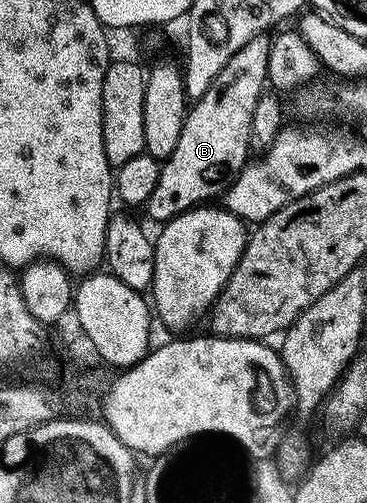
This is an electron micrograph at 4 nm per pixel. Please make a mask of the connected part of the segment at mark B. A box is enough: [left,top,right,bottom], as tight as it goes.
[143,34,270,222]

